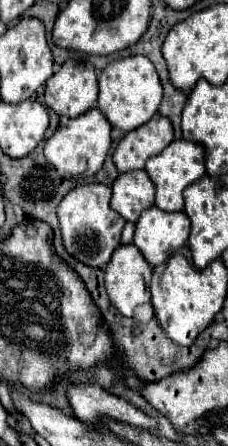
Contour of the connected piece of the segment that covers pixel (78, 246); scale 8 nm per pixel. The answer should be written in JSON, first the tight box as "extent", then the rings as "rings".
{"extent":[58,184,126,268],"rings":[[[104,184],[76,186],[62,198],[58,206],[58,220],[60,220],[60,230],[66,250],[76,260],[94,268],[104,268],[108,264],[112,252],[120,244],[120,232],[126,224],[126,220],[110,208],[110,196],[112,190]]]}

